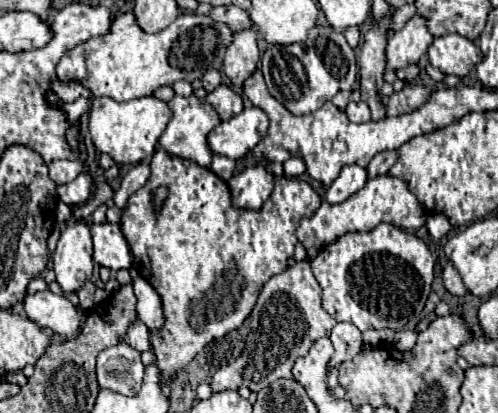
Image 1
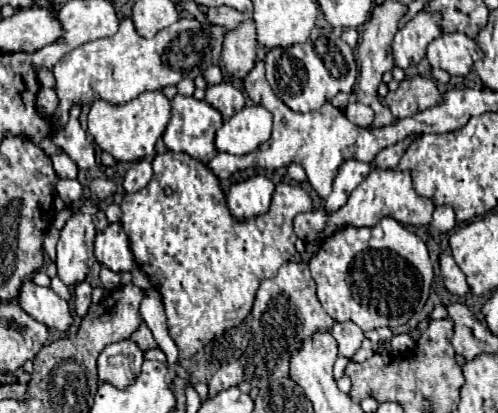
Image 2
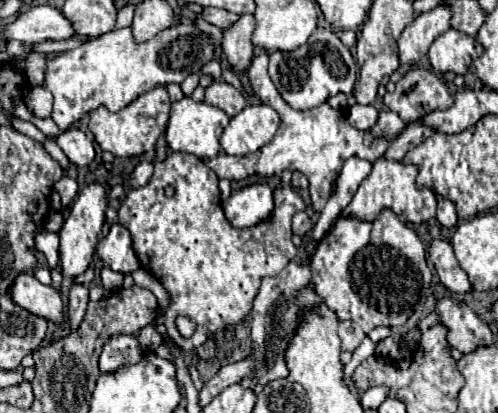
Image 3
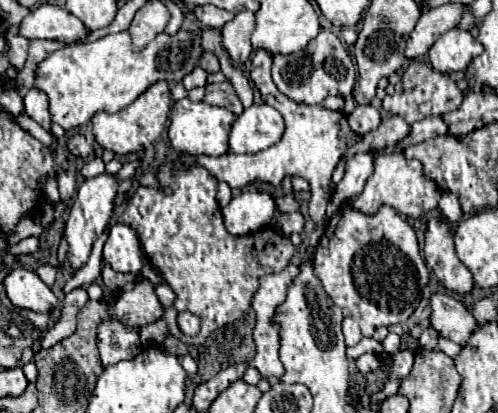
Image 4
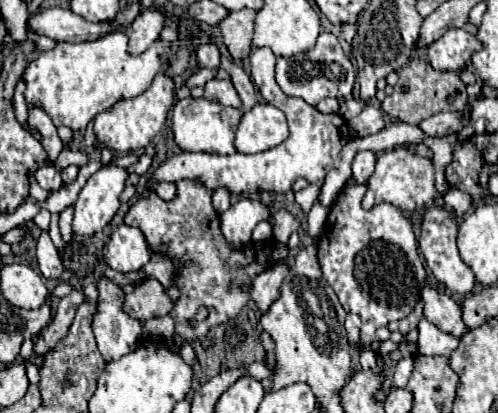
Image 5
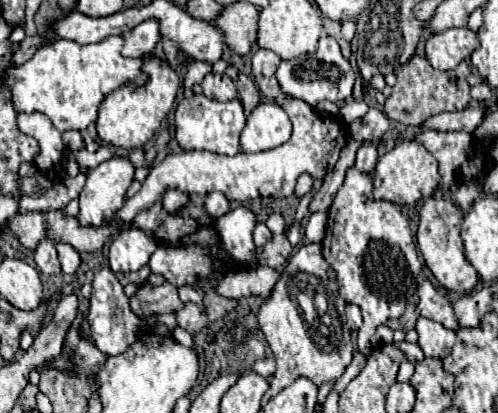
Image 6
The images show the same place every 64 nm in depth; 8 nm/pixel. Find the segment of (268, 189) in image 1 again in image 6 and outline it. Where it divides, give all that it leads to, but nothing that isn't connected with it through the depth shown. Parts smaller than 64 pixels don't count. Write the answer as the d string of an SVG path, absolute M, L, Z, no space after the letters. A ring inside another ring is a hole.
M236 206L216 220L222 248L232 262L252 266L256 264L256 248L252 242L252 230L256 226L256 214L246 206Z

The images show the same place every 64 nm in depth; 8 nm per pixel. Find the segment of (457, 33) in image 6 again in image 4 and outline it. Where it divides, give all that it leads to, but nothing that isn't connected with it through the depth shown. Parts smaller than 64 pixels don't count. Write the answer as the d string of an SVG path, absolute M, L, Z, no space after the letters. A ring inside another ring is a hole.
M452 28L442 34L430 48L430 64L436 72L464 72L472 58L482 54L482 44L470 32Z

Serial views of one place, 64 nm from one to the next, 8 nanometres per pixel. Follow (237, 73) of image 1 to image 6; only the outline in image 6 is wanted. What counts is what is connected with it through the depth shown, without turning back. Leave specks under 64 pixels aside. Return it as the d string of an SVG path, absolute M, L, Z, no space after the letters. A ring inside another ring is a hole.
M240 2L226 6L214 24L222 30L230 50L244 56L250 52L250 46L256 40L256 22L258 8L248 2Z

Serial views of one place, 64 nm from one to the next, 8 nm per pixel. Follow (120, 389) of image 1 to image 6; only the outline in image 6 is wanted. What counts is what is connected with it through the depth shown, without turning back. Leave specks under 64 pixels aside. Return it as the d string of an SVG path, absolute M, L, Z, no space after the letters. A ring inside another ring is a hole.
M102 268L96 272L94 282L92 282L92 298L90 298L90 314L88 314L88 324L90 324L90 336L96 342L98 350L106 356L118 356L126 352L140 334L142 320L134 316L128 304L128 296L124 294L122 284L114 278L110 268Z

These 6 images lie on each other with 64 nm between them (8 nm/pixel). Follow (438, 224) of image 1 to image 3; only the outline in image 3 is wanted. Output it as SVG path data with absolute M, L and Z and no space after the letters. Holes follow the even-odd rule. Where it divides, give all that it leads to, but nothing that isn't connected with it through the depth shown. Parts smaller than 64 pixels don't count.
M440 200L440 202L438 202L436 220L438 220L440 226L444 226L444 228L452 228L452 226L456 226L458 216L456 216L456 208L454 208L454 204L452 204L450 200Z

